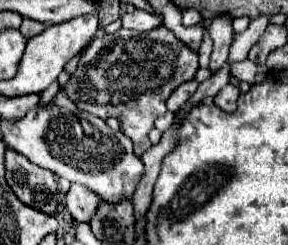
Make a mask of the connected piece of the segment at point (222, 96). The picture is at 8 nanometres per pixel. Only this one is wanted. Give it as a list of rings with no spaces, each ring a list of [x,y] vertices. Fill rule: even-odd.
[[[227,84],[221,88],[221,92],[215,96],[215,106],[219,106],[223,112],[235,112],[237,108],[237,98],[239,98],[239,88],[233,84]]]

